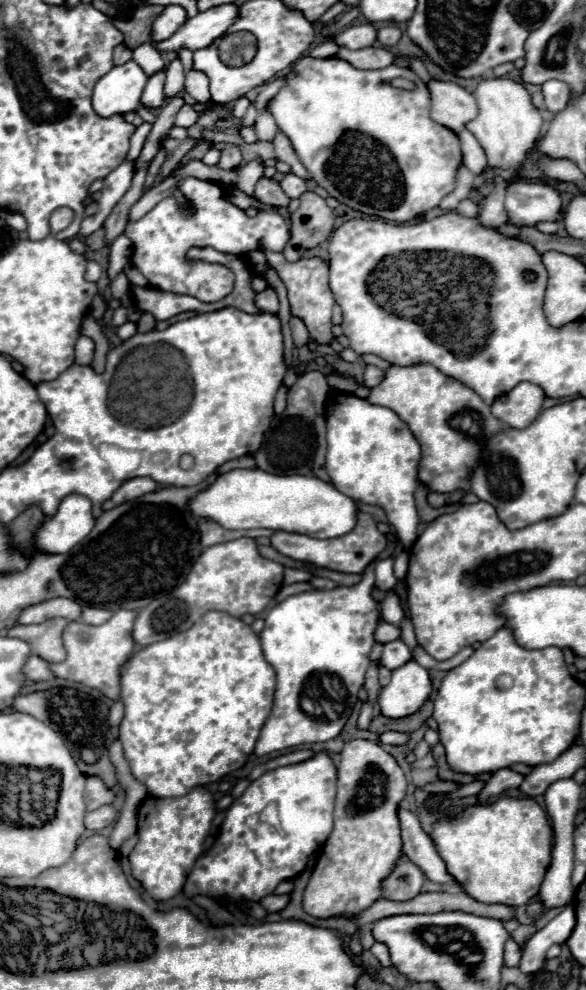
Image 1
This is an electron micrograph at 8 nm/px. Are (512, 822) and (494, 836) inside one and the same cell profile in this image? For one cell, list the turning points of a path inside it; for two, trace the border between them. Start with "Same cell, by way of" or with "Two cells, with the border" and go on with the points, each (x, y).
Same cell, by way of (500, 825)

